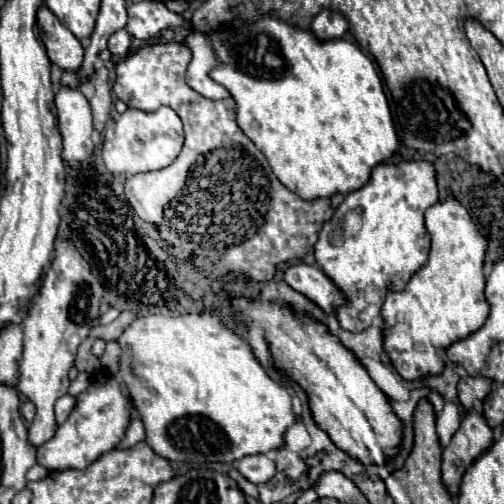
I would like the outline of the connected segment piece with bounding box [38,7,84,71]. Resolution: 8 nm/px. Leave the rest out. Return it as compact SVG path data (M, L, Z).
M48 7L38 11L38 27L42 31L42 41L46 45L50 63L58 65L62 71L76 71L84 59L80 41L56 19Z

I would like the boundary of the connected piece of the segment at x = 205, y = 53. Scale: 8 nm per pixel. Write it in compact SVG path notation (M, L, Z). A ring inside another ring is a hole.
M192 31L186 45L192 49L194 55L186 71L186 83L206 99L228 97L228 91L210 77L210 71L216 67L216 57L208 39L200 31Z

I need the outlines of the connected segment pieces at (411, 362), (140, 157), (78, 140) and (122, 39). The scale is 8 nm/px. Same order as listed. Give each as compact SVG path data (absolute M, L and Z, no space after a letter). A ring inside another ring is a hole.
M452 195L440 199L438 203L426 209L426 229L432 237L428 263L410 277L410 281L406 283L402 291L392 291L392 285L388 285L388 295L382 307L384 349L390 361L394 363L396 371L404 379L418 379L422 375L438 375L444 367L444 349L450 343L478 331L490 313L488 301L484 297L484 273L482 273L488 239L478 231L466 207Z
M160 107L156 113L126 109L114 127L112 141L104 141L102 159L110 173L148 173L168 167L184 145L184 131L180 117L170 107Z
M62 87L56 91L58 107L58 131L62 135L62 159L76 167L86 161L92 151L92 111L90 103L78 89Z
M126 29L116 31L116 33L108 39L108 49L110 49L112 55L120 55L120 57L128 55L130 45L132 45L132 35L130 35Z

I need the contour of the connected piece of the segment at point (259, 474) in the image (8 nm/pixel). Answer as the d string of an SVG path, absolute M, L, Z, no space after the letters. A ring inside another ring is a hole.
M248 455L248 457L242 457L238 461L238 467L236 467L248 481L252 483L268 483L274 473L276 473L276 465L272 459L268 459L266 455Z

